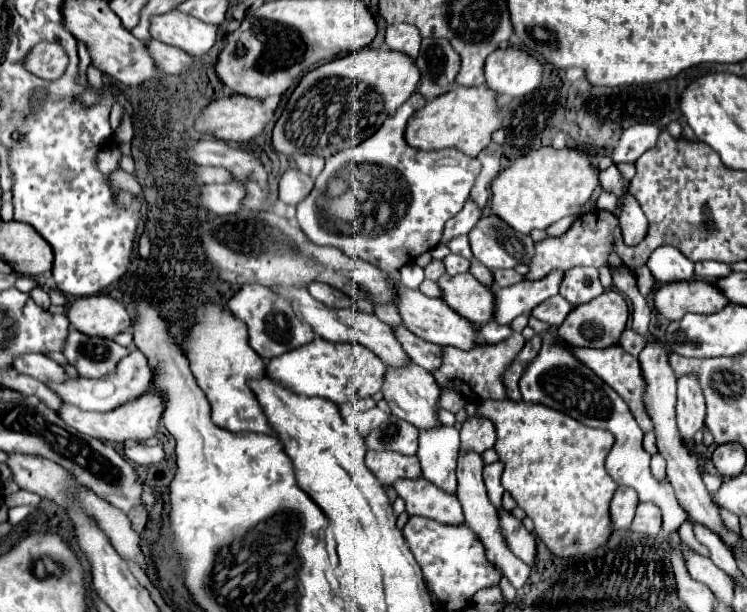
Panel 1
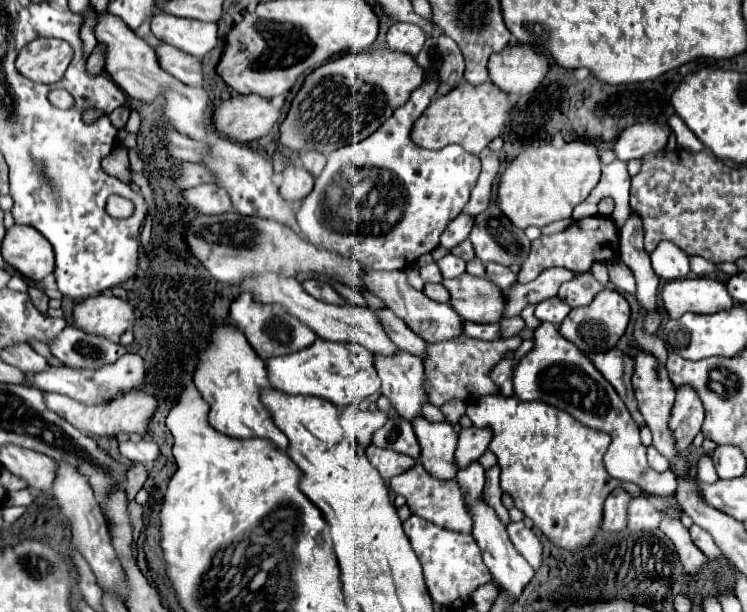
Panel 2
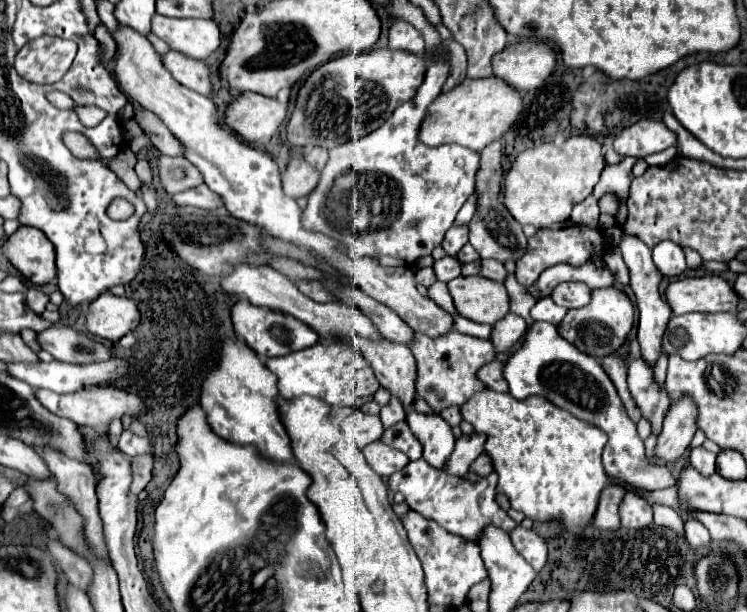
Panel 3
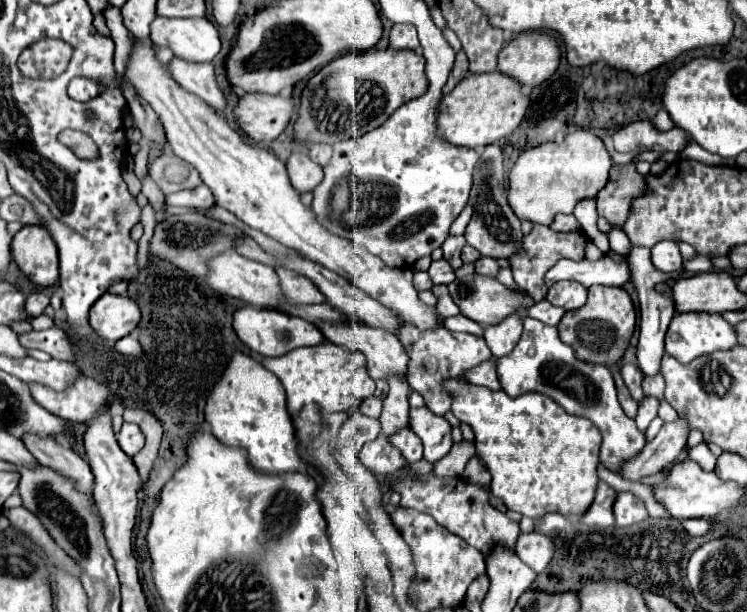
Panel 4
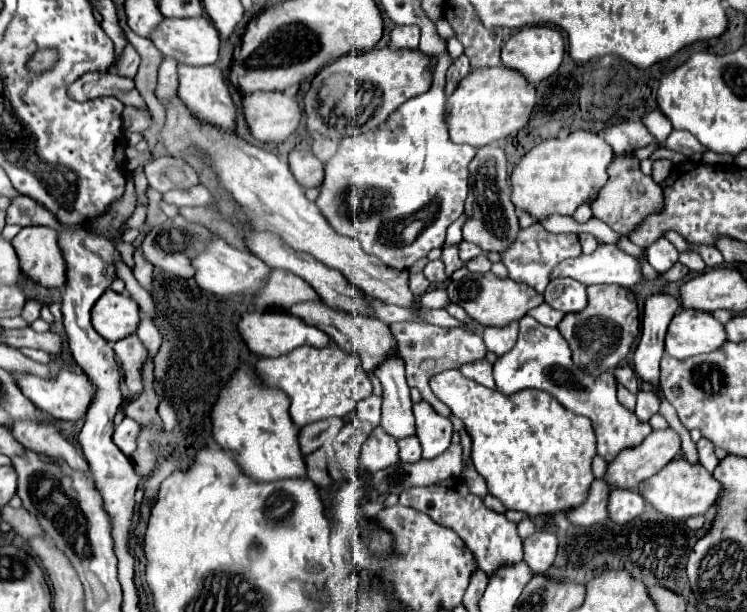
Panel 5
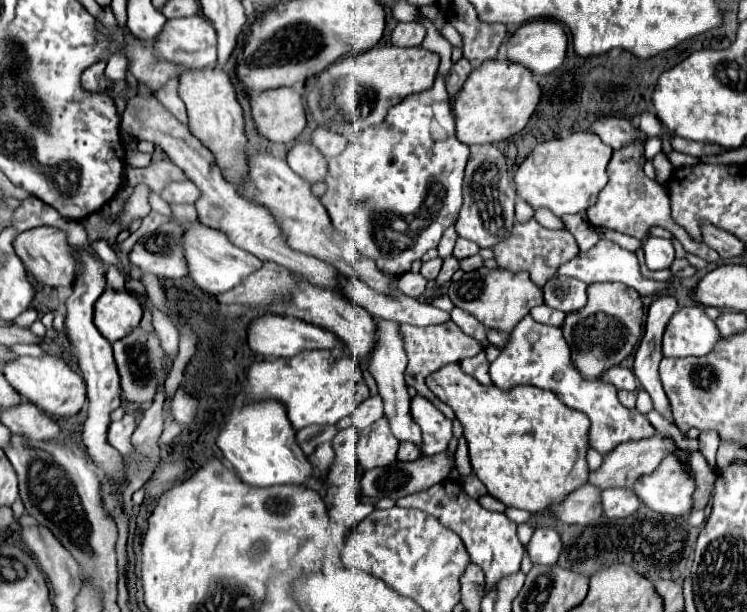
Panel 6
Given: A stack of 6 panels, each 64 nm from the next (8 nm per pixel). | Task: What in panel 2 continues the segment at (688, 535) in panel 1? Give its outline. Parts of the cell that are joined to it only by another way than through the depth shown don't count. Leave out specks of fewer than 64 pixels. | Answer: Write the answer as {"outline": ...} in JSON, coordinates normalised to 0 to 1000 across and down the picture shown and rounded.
{"outline":[[[653,644],[653,647],[640,647],[635,673],[624,673],[624,680],[632,686],[637,699],[656,699],[659,703],[659,722],[653,729],[656,739],[664,742],[667,761],[672,768],[669,775],[669,794],[677,807],[685,810],[688,827],[699,833],[715,859],[720,859],[744,892],[771,899],[782,895],[793,879],[798,876],[803,863],[803,846],[806,846],[806,824],[811,807],[817,807],[822,797],[833,797],[839,802],[845,812],[863,814],[869,817],[882,835],[890,827],[900,825],[912,835],[910,851],[918,863],[926,859],[926,848],[913,835],[906,820],[905,802],[894,814],[880,812],[874,807],[859,802],[859,799],[847,789],[831,788],[819,781],[809,758],[806,745],[811,732],[817,729],[814,709],[779,696],[771,683],[758,676],[755,670],[747,670],[742,663],[734,663],[731,657],[696,657],[691,647],[672,647],[672,644]]]}

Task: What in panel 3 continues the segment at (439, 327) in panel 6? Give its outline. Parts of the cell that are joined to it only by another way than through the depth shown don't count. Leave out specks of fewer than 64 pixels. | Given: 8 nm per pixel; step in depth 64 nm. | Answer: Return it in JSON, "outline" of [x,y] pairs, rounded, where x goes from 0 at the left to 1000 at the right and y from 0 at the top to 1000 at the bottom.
{"outline":[[[610,539],[592,546],[586,552],[576,552],[568,546],[554,546],[554,556],[546,562],[560,598],[557,611],[557,641],[565,647],[573,663],[589,676],[594,667],[621,660],[637,637],[645,637],[648,627],[640,624],[637,605],[656,592],[664,582],[664,572],[656,556],[621,549]]]}

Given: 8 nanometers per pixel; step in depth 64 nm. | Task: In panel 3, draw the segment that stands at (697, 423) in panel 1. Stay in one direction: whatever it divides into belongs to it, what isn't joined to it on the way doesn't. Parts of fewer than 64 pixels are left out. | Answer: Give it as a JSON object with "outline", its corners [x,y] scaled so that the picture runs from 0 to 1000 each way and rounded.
{"outline":[[[913,650],[897,663],[894,680],[889,683],[889,696],[876,732],[876,752],[889,752],[892,758],[908,752],[921,735],[929,706],[932,663],[924,650]]]}

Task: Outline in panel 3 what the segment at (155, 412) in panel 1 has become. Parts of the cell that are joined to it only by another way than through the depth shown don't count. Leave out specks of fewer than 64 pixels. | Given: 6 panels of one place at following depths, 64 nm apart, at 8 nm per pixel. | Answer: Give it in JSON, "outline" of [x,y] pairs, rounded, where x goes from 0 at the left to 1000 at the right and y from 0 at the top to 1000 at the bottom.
{"outline":[[[112,631],[110,637],[104,637],[99,644],[75,644],[70,637],[48,637],[48,650],[70,676],[91,683],[104,696],[120,696],[120,699],[145,696],[153,683],[163,683],[166,676],[187,680],[187,673],[193,670],[193,654],[187,647],[171,644],[171,641],[166,641],[161,634],[150,634],[150,631]]]}

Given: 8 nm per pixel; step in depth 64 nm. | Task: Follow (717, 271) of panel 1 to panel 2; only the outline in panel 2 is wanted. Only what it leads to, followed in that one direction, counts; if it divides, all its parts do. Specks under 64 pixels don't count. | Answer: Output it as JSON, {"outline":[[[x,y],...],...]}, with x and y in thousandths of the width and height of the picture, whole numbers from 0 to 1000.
{"outline":[[[924,418],[924,441],[929,448],[934,448],[934,451],[953,448],[953,444],[959,444],[959,431],[956,428],[948,428],[948,425],[937,422],[937,418]]]}

